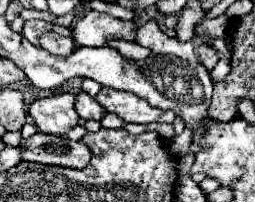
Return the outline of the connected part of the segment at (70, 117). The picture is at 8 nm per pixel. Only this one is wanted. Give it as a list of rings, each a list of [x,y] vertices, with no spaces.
[[[56,94],[48,98],[38,98],[30,104],[28,116],[44,134],[64,134],[78,124],[78,114],[74,110],[72,94]]]

